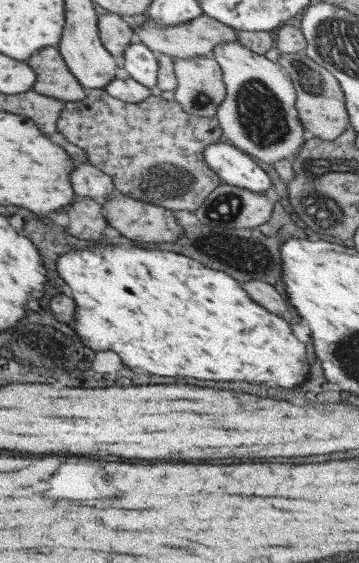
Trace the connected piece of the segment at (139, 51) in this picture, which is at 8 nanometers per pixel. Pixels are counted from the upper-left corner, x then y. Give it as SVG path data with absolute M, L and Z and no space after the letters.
M142 42L130 43L124 50L123 56L125 61L122 73L155 91L159 64L152 50Z

